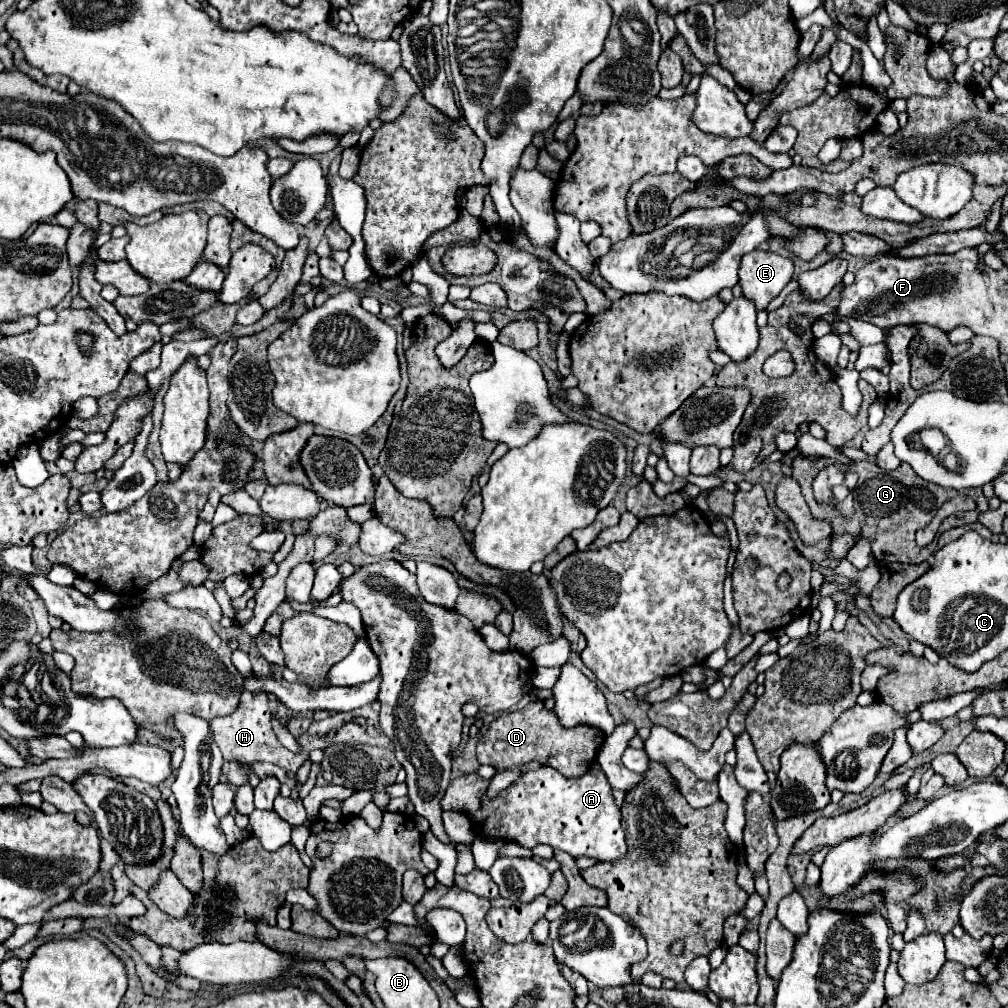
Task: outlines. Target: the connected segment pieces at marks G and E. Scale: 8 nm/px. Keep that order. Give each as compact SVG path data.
M796 456L792 462L792 478L800 484L802 494L812 510L812 516L816 518L824 518L830 520L832 530L840 532L840 534L852 534L854 540L858 542L860 538L868 538L872 544L872 554L876 560L886 560L886 562L902 562L902 564L920 564L924 560L928 560L932 556L932 546L920 548L914 542L914 534L916 530L924 528L926 524L930 524L930 520L936 516L938 508L952 500L958 494L970 496L976 506L978 512L988 510L988 500L982 492L982 488L962 488L962 490L950 490L950 488L940 488L938 484L926 482L920 476L916 476L916 472L912 470L910 464L900 464L896 470L888 472L878 468L876 464L862 460L862 462L854 462L852 468L858 474L858 486L854 492L854 500L856 500L856 514L852 520L846 520L838 514L838 510L834 506L812 506L812 480L818 476L820 470L824 470L826 466L838 466L836 460L830 458L806 458L806 456Z
M754 250L740 262L742 294L748 296L758 310L766 310L772 298L792 280L794 262L768 250Z

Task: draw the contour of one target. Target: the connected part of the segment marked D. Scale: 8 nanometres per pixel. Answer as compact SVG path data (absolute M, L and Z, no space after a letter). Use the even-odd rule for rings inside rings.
M530 702L522 710L498 716L490 724L488 732L478 740L476 756L480 764L490 764L496 768L496 772L504 772L512 766L522 766L536 760L540 764L554 766L564 776L584 776L584 772L588 772L590 764L596 760L604 738L606 736L598 728L564 728L560 726L556 714L552 710L546 710L542 702Z

